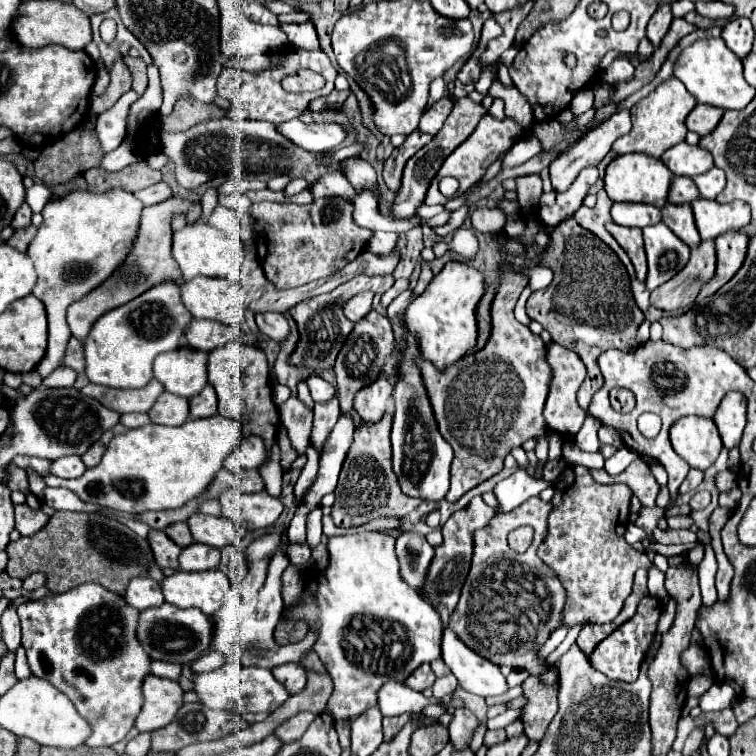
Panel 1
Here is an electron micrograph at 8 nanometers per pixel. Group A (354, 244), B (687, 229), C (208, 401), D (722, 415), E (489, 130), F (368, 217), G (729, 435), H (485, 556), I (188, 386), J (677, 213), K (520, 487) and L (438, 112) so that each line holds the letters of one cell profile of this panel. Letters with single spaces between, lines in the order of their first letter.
A
B J
C
D G
E
F
H
I
K
L

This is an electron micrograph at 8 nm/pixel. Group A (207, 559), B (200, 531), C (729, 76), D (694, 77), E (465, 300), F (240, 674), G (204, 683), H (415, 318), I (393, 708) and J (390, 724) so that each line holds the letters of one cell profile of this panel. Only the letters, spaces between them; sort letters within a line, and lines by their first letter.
A
B
C D
E H
F G
I
J

